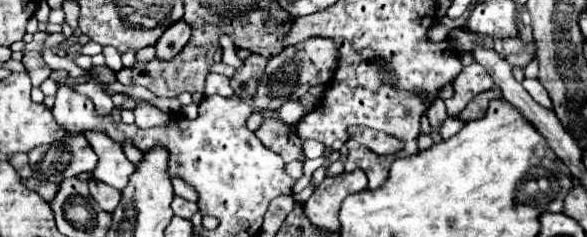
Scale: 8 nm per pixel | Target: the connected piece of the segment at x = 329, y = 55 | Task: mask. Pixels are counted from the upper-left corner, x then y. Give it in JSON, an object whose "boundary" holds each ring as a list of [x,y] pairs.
{"boundary":[[[310,38],[302,44],[284,48],[282,54],[270,58],[266,72],[260,80],[258,92],[254,96],[254,104],[258,110],[278,110],[290,98],[302,98],[310,86],[328,84],[330,76],[334,76],[334,68],[338,66],[338,48],[334,48],[334,40],[326,38]]]}

